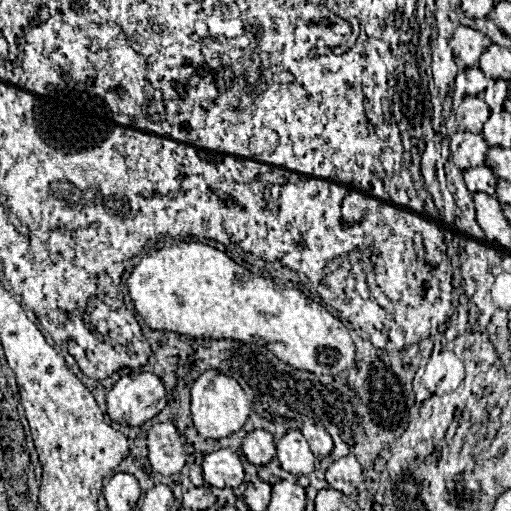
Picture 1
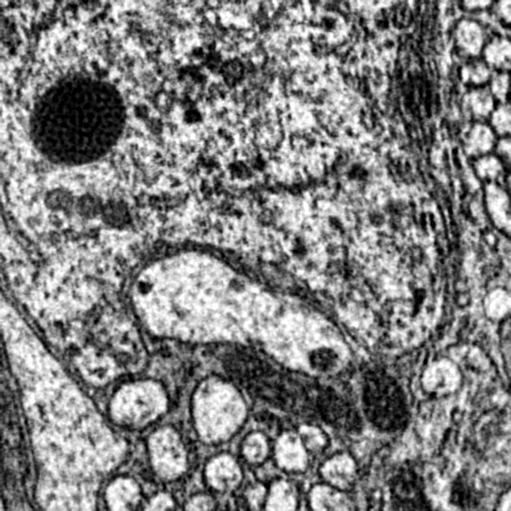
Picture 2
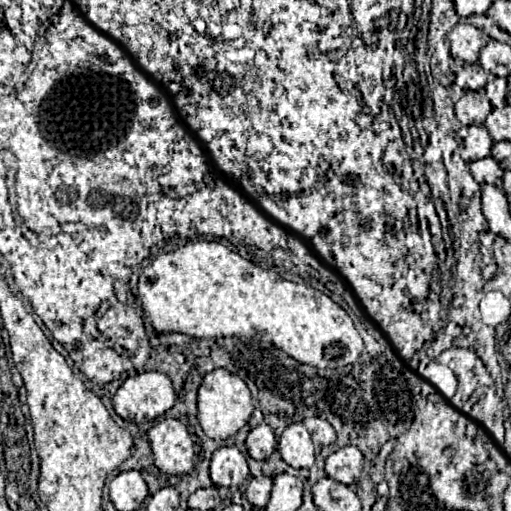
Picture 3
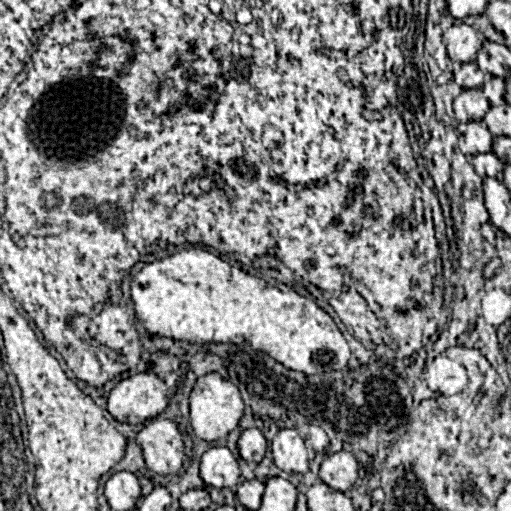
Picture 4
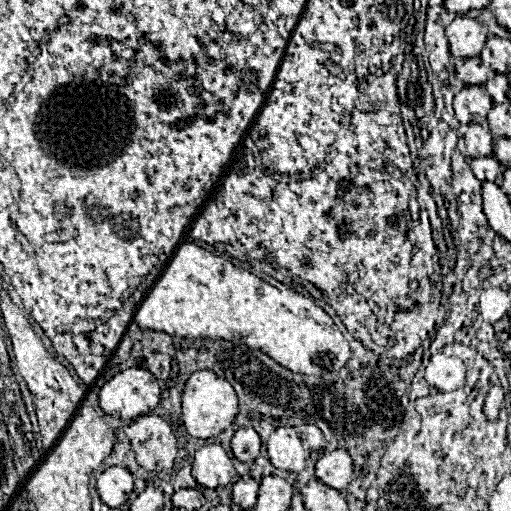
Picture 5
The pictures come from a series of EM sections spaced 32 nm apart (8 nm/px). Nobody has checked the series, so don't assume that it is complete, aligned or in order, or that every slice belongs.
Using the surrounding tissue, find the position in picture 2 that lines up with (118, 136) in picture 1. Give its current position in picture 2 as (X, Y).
(118, 145)

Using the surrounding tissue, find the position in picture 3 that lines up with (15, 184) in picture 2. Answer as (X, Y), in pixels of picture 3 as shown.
(23, 177)

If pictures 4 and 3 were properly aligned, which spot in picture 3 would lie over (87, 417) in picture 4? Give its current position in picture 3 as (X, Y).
(93, 415)

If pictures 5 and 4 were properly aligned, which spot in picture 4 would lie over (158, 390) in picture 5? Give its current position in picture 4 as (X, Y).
(166, 394)

